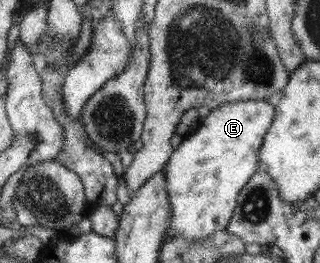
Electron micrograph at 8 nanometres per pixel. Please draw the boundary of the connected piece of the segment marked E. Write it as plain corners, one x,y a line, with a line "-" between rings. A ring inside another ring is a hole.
245,100
235,103
223,103
215,109
211,109
210,113
200,122
200,126
197,131
193,134
184,138
184,140
173,150
171,153
171,158
164,165
164,177
166,182
167,196
169,204
171,205
171,219
170,219
170,236
182,238
187,244
195,244
196,242
201,242
203,239
208,239
215,235
215,233
226,230
229,226
229,221
232,214
237,208
237,197
241,192
241,189
249,182
249,179
258,171
258,157
259,148
263,144
263,138
271,126
273,121
273,116
275,115
274,104
268,102
267,100

